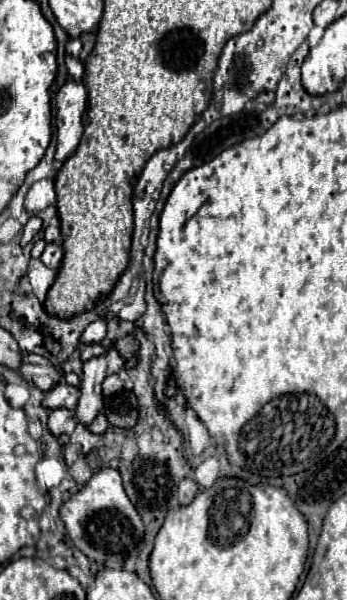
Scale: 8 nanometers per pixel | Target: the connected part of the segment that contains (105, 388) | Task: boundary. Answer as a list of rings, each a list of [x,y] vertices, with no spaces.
[[[118,374],[108,376],[108,378],[104,380],[104,384],[102,384],[102,392],[104,392],[104,396],[116,394],[116,392],[120,392],[120,390],[124,390],[124,380],[122,380]]]

